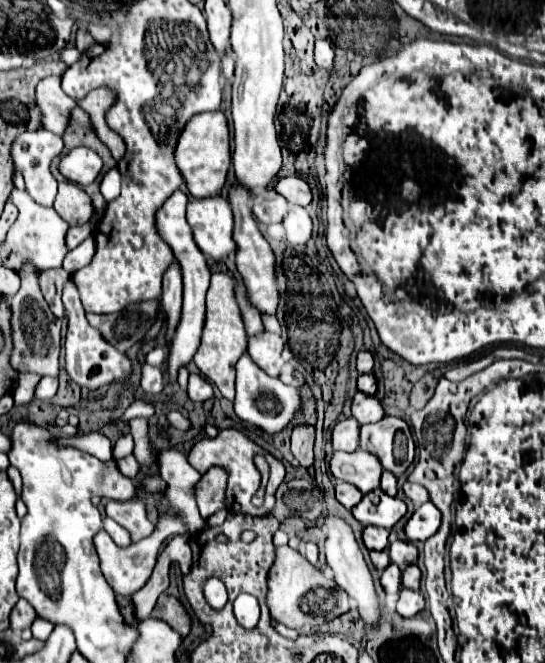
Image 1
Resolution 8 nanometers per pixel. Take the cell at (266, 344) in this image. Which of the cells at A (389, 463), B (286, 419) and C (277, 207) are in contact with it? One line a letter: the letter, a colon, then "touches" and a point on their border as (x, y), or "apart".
A: apart
B: touches (260, 367)
C: apart

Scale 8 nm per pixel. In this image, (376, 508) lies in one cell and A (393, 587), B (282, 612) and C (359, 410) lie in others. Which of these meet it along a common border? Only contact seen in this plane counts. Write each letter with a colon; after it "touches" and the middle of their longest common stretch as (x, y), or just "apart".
A: apart
B: apart
C: apart

